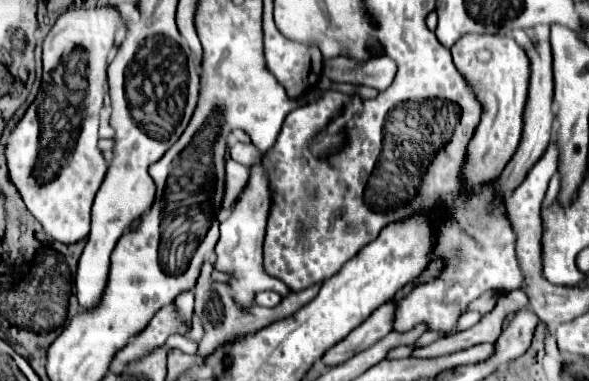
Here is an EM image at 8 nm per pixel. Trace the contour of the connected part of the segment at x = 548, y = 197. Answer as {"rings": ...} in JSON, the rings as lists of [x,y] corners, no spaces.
{"rings":[[[557,171],[555,175],[551,178],[548,189],[545,194],[545,198],[542,202],[541,209],[545,209],[551,205],[551,203],[556,199],[561,184],[561,175]]]}

